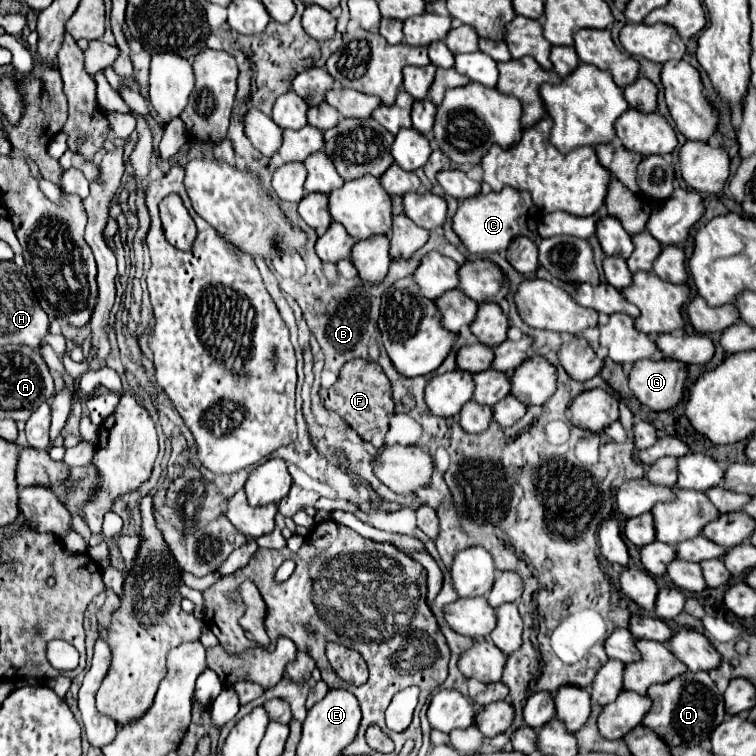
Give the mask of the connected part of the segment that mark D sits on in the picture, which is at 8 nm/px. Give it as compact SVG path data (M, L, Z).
M684 672L670 682L654 684L648 688L648 698L652 700L652 708L642 724L656 732L668 746L696 746L708 740L724 720L724 700L708 672Z

